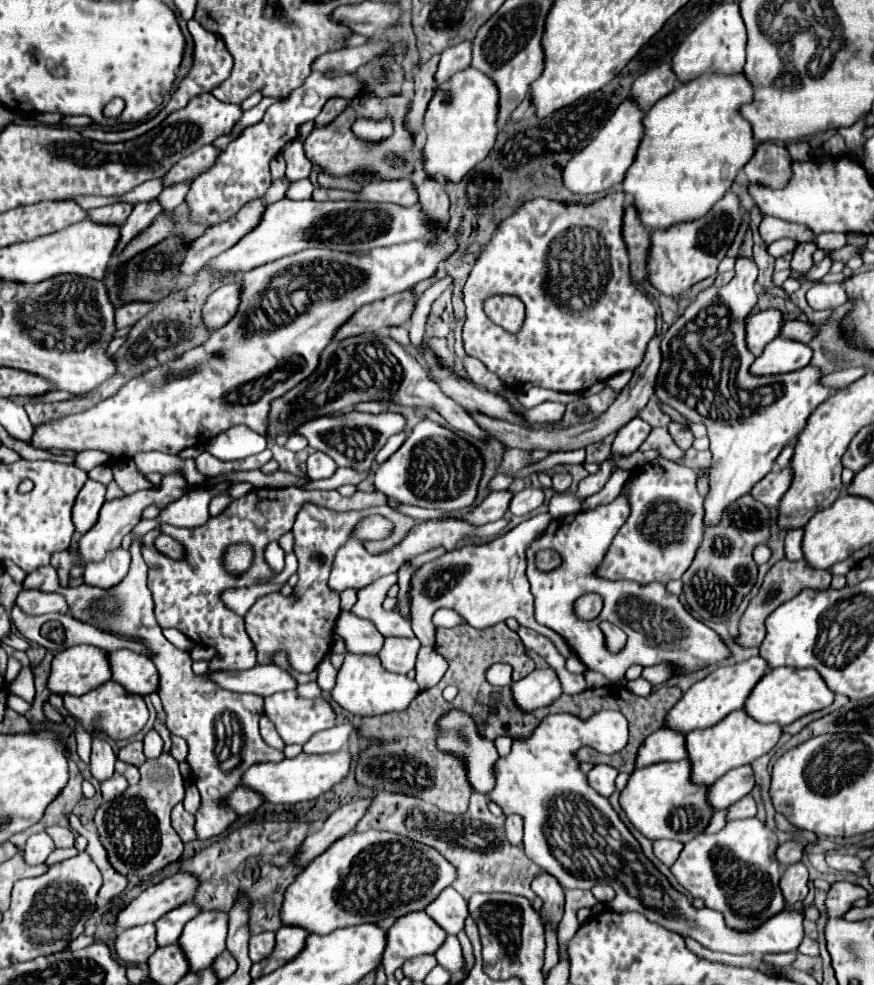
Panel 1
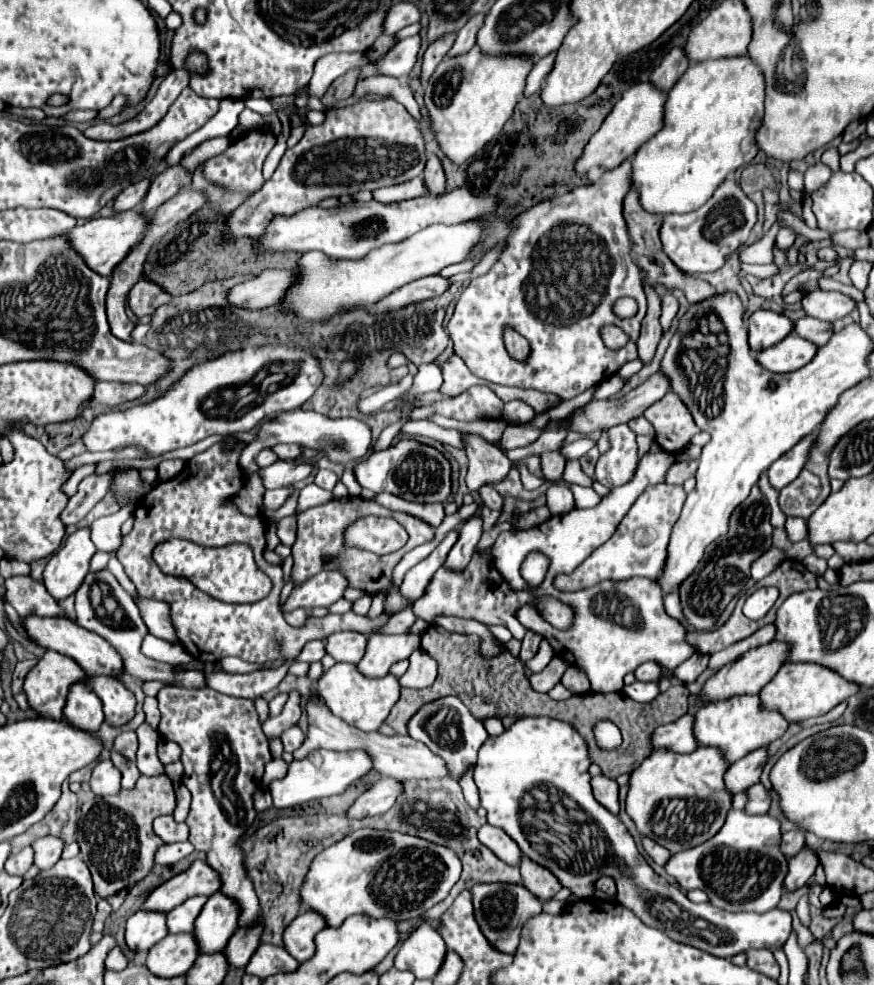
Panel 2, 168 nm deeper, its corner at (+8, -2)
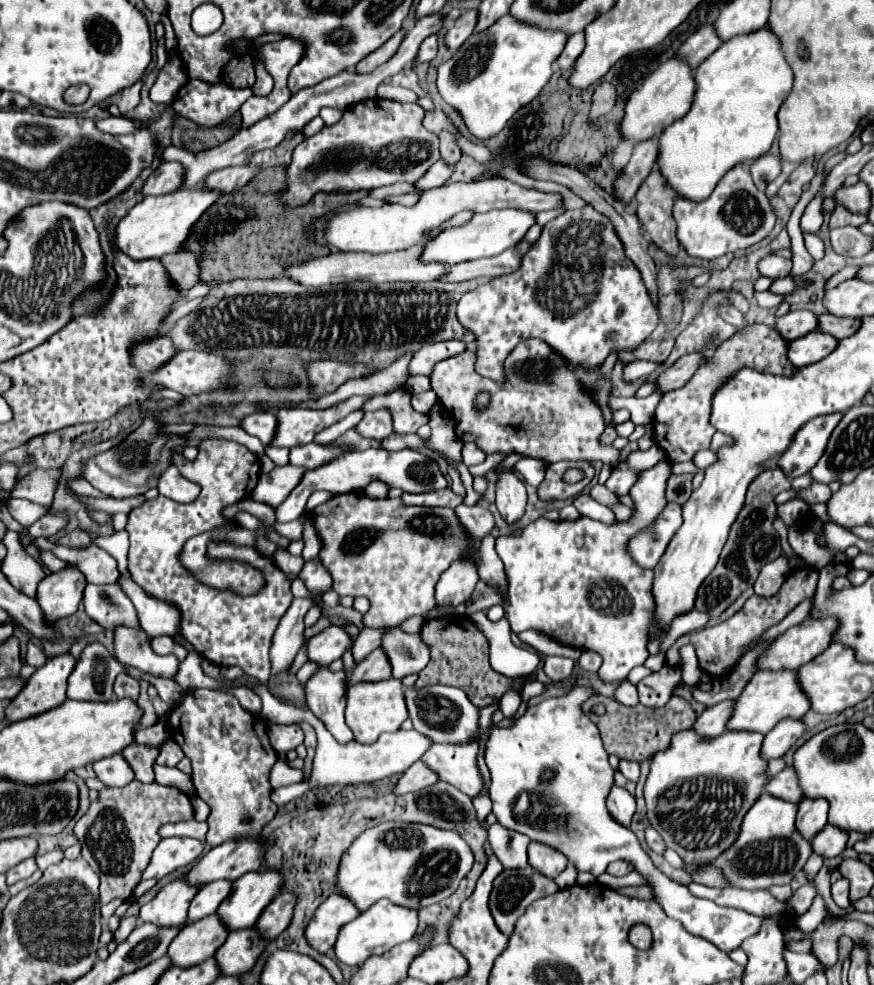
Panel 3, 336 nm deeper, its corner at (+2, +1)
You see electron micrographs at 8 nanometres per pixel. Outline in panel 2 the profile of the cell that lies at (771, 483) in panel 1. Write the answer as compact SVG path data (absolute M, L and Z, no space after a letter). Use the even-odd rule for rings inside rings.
M810 435L810 439L802 439L802 443L798 443L798 447L794 447L794 451L788 451L786 455L782 455L782 459L778 459L778 463L774 463L774 467L770 467L770 485L780 491L782 487L786 487L788 483L792 483L798 473L802 471L804 463L806 463L806 455L808 455L808 447L812 447L816 435Z

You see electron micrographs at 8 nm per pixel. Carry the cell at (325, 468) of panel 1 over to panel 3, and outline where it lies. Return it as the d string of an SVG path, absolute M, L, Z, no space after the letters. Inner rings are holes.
M292 464L276 466L268 474L260 474L258 486L252 492L252 500L264 502L274 510L288 498L288 494L298 486L304 476L304 468L294 468Z

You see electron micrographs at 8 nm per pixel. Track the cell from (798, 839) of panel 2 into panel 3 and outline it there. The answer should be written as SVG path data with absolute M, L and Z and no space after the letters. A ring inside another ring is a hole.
M804 798L800 802L796 828L800 830L800 834L804 834L804 836L808 836L808 840L812 840L816 836L816 832L820 832L820 828L824 828L824 824L828 822L826 816L828 816L828 800Z

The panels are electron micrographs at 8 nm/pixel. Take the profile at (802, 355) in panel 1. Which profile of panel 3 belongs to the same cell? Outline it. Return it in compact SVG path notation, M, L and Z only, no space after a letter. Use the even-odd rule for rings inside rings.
M812 330L810 334L790 342L788 360L792 360L796 368L802 368L826 358L836 350L836 346L838 346L838 340L832 334L826 334L822 330Z

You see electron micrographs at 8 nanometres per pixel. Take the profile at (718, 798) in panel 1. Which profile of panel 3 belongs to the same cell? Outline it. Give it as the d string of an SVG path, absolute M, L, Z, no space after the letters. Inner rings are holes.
M802 718L780 720L780 724L776 724L776 728L772 728L772 732L768 732L764 738L762 744L764 758L766 760L782 758L804 732L806 732L806 724Z

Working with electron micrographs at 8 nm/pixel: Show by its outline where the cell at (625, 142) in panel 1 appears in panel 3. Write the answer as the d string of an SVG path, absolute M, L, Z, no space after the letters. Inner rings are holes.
M672 56L664 64L660 64L646 80L644 84L634 90L626 102L626 114L622 120L622 134L628 140L648 140L652 136L662 134L672 122L676 122L680 116L684 116L694 100L696 82L694 82L694 70L690 64L678 56Z

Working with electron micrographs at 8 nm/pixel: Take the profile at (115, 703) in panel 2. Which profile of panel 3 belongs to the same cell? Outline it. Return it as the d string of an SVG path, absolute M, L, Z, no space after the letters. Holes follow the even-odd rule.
M118 674L116 682L114 682L114 694L116 694L116 698L136 700L138 694L140 694L140 682L130 678L128 674Z

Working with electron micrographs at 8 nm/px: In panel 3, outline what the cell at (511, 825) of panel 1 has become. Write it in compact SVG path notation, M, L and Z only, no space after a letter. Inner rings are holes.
M492 824L488 828L488 840L490 840L498 860L504 864L504 868L514 870L514 868L528 866L528 856L526 856L526 848L530 844L528 836L508 830L500 824Z

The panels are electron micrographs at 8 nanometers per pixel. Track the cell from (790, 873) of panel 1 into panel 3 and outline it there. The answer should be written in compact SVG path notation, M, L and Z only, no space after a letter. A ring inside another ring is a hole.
M826 824L824 830L820 830L812 838L812 848L816 854L822 854L824 858L834 858L842 854L848 842L848 832L844 828L836 828L834 824Z

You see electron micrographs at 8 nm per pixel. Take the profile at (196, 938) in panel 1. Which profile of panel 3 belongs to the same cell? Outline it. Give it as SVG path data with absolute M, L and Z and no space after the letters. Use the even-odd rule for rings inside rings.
M278 870L248 872L232 886L232 896L220 904L218 914L230 930L250 928L258 922L264 908L282 892L284 876Z

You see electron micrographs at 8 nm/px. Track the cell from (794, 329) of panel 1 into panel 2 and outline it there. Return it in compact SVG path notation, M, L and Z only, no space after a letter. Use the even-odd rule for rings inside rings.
M802 317L794 323L794 333L798 333L802 339L808 339L820 347L830 339L832 325L814 317Z

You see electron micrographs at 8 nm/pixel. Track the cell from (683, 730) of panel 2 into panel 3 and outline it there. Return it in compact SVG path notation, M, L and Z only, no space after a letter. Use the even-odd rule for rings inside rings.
M724 700L708 710L704 710L694 728L696 732L700 732L700 736L708 736L708 738L714 738L714 736L720 736L722 732L726 732L726 724L728 724L728 718L732 716L734 712L734 700Z

